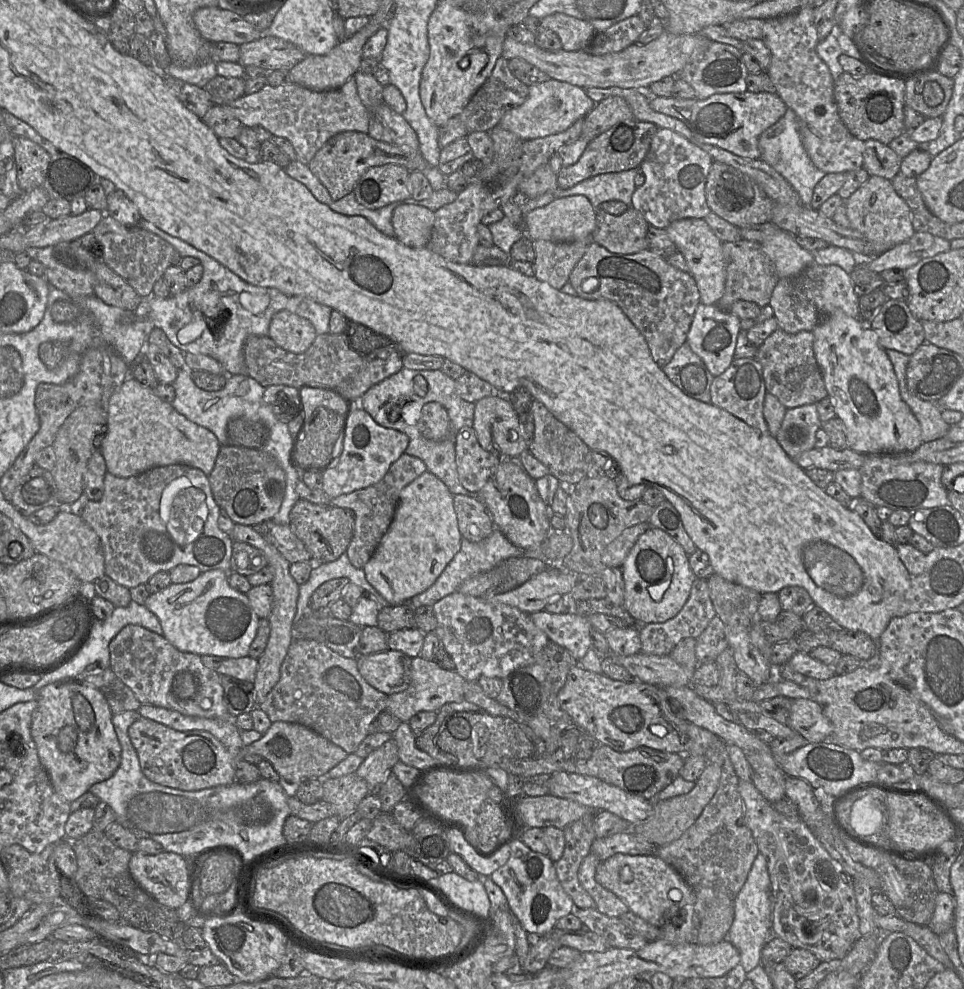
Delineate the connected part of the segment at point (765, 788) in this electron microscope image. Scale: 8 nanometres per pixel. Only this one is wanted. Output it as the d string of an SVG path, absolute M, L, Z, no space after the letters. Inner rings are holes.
M744 752L751 767L751 781L761 795L775 803L785 796L786 775L776 764L771 753Z

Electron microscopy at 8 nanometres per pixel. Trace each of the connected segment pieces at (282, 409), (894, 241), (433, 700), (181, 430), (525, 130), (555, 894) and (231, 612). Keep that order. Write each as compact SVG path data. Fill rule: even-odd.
M271 385L265 388L263 400L268 404L277 419L284 423L291 421L301 409L299 389L286 385Z
M870 176L870 178L868 179L868 181L866 181L857 191L855 191L846 201L845 201L845 207L846 207L846 214L848 217L848 220L850 222L850 228L859 231L860 233L863 234L863 236L865 237L867 244L869 246L869 252L870 252L870 257L866 258L866 260L868 259L872 259L875 257L878 257L879 255L883 254L884 252L894 248L895 246L907 241L908 239L910 239L913 234L915 233L914 228L913 228L913 224L912 224L912 218L911 218L911 210L909 208L909 206L907 205L907 203L896 193L896 191L893 188L892 182L888 179L885 179L883 177L880 176Z
M420 656L412 658L409 686L402 692L388 695L385 711L398 718L400 722L408 722L422 711L437 712L444 704L464 700L465 682L455 670L443 669L434 660L428 661Z
M131 377L108 401L107 433L99 451L107 471L116 477L137 476L152 468L171 464L198 468L208 476L220 447L217 437L210 430L178 413L170 403L154 393L154 388L143 386Z
M556 79L529 86L526 101L502 117L499 126L516 134L523 141L546 137L567 130L578 119L584 118L595 106L585 89Z
M520 835L510 845L508 861L489 877L501 888L508 910L529 935L550 934L560 918L573 912L573 900L561 886L555 864L548 855L531 850L520 840Z
M210 570L195 580L182 584L171 583L165 589L150 594L144 604L156 615L163 636L181 652L225 658L248 656L256 636L259 618L248 597L230 587L228 572Z

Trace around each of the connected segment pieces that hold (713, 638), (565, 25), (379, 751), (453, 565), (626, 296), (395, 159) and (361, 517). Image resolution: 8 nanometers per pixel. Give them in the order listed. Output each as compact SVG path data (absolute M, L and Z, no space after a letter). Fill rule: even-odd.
M716 615L696 639L696 658L699 665L715 662L718 655L728 647L725 625Z
M554 13L540 20L543 28L553 31L565 51L586 50L596 34L593 26L564 13Z
M389 739L383 745L373 750L356 770L356 774L364 779L375 791L399 761L398 747L394 739Z
M494 527L489 537L480 542L470 542L462 537L460 550L448 563L437 580L427 590L413 596L409 602L414 608L427 605L433 606L440 599L457 591L458 587L467 579L488 572L509 558L523 556L525 555L524 552L513 545L496 527Z
M591 241L589 243L587 251L573 268L569 276L569 282L576 290L577 295L584 299L588 299L588 300L606 299L616 303L622 309L622 311L627 315L627 317L633 322L633 324L639 329L639 331L643 334L643 336L645 337L648 343L654 361L660 367L664 367L665 365L667 365L671 361L673 355L678 350L678 348L687 341L688 332L690 330L692 321L694 319L695 311L697 309L697 306L700 304L700 292L698 290L696 281L693 278L693 276L689 272L679 270L674 266L670 265L666 261L666 258L664 258L663 256L659 255L658 253L654 252L649 248L643 249L633 254L618 254L618 253L610 252L603 246L595 243L594 241Z
M345 131L332 137L317 151L308 167L326 187L331 198L337 201L354 190L368 169L383 165L399 165L409 171L430 169L430 165L420 151L382 142L370 137L367 133L357 131Z
M404 453L390 466L379 482L330 500L331 505L349 509L353 513L354 533L346 554L355 568L363 569L388 530L395 514L401 490L426 471L427 467L421 459Z

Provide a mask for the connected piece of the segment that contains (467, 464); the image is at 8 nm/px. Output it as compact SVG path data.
M463 427L457 434L455 453L459 482L473 493L484 487L502 460L482 448L472 427Z

